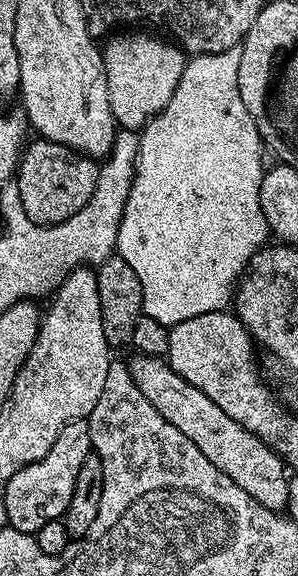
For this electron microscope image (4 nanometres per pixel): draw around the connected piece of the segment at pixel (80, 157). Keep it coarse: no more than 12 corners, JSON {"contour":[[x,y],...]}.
{"contour":[[30,141],[17,169],[25,214],[60,224],[89,202],[100,165]]}

